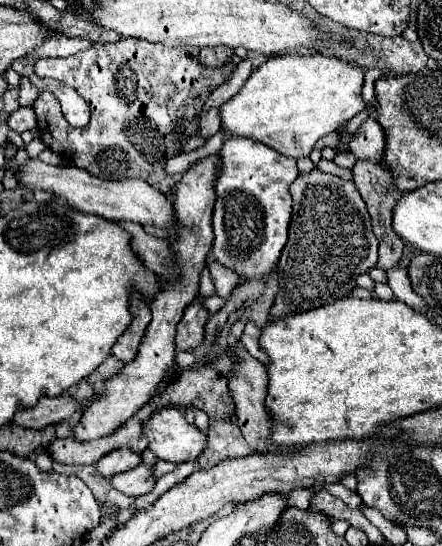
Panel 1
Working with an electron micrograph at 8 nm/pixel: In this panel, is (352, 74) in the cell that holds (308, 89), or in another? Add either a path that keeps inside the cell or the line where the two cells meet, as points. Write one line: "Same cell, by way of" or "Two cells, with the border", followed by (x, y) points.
Same cell, by way of (310, 91)

